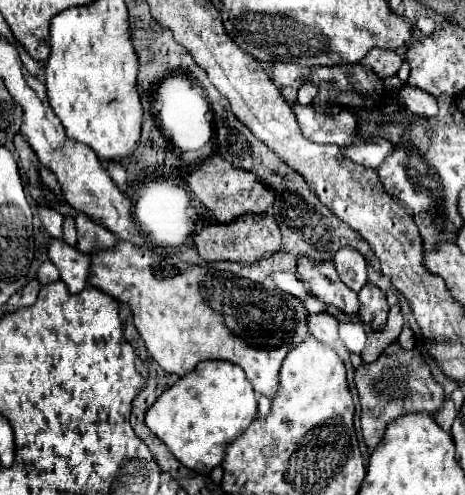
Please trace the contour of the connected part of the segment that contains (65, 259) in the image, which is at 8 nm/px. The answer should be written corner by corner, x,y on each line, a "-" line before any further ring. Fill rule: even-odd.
52,240
48,256
58,266
60,278
66,282
72,294
78,294
88,286
88,274
92,266
88,254
78,252
74,246
68,246
62,240

